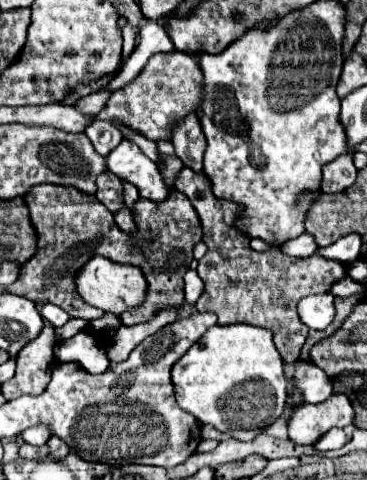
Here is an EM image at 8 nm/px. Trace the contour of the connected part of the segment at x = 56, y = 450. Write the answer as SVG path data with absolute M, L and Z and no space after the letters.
M51 436L49 438L49 442L47 442L47 446L49 446L49 454L55 458L55 460L63 460L69 452L71 452L71 448L61 440L61 438L57 438L57 436Z

